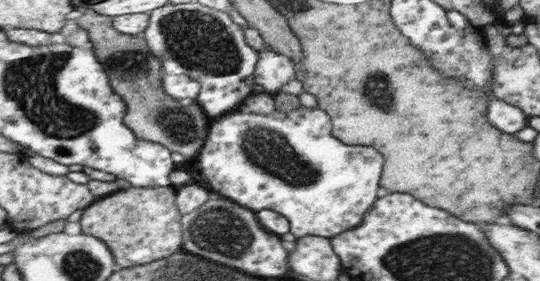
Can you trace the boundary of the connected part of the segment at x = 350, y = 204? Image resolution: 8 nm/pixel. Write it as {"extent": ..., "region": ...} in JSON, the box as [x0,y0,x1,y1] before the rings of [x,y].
{"extent":[196,106,381,238],"region":[[[303,106],[293,109],[288,113],[281,111],[275,111],[269,113],[269,115],[257,115],[254,112],[241,112],[240,110],[229,111],[221,117],[215,117],[210,121],[210,125],[206,132],[205,142],[202,149],[198,152],[196,165],[198,171],[203,177],[203,181],[213,189],[217,191],[217,196],[221,195],[222,198],[226,198],[235,204],[242,204],[243,207],[248,207],[251,211],[259,212],[261,209],[267,209],[275,211],[278,215],[287,219],[290,226],[290,234],[295,237],[305,237],[305,235],[332,238],[335,235],[339,235],[342,231],[350,230],[353,227],[359,226],[362,219],[365,217],[366,212],[371,205],[375,202],[375,191],[377,191],[377,179],[379,179],[379,173],[381,173],[381,155],[373,149],[373,147],[361,147],[361,145],[345,145],[339,138],[333,134],[333,123],[330,121],[330,116],[326,112],[321,111],[318,107],[313,109],[305,108]]]}

